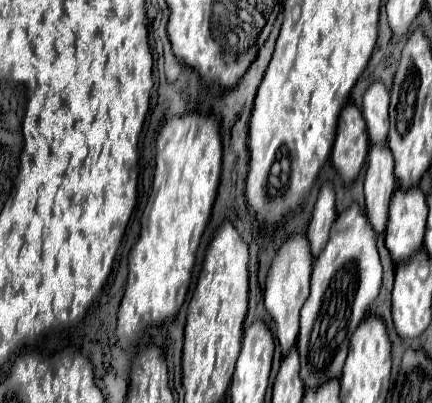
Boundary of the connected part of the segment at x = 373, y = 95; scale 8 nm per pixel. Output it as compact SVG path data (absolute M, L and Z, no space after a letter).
M375 81L363 95L363 117L371 143L387 143L387 115L389 91L381 81Z

